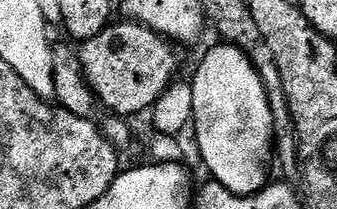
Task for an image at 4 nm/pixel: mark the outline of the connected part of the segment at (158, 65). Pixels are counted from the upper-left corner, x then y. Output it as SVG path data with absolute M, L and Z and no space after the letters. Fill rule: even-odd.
M130 19L116 20L108 25L101 35L93 35L93 39L82 42L78 46L79 63L83 74L87 76L89 87L93 91L96 102L108 109L108 114L119 119L132 119L138 113L146 114L161 99L161 95L176 80L179 69L179 57L175 54L176 46L162 37L160 33L153 32L147 25Z

